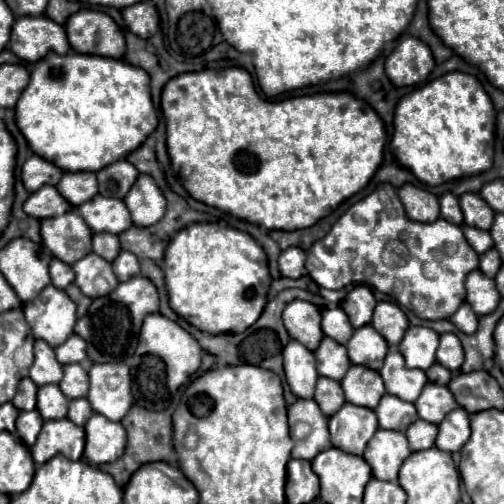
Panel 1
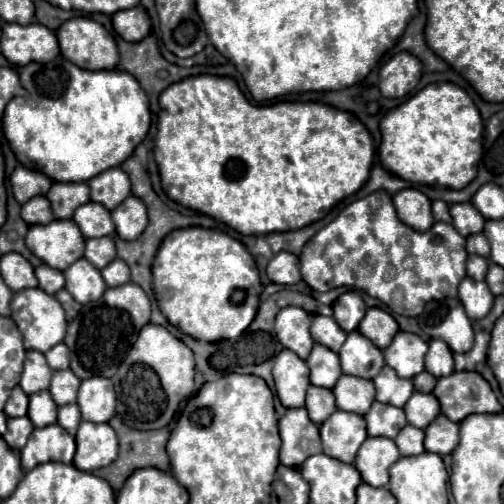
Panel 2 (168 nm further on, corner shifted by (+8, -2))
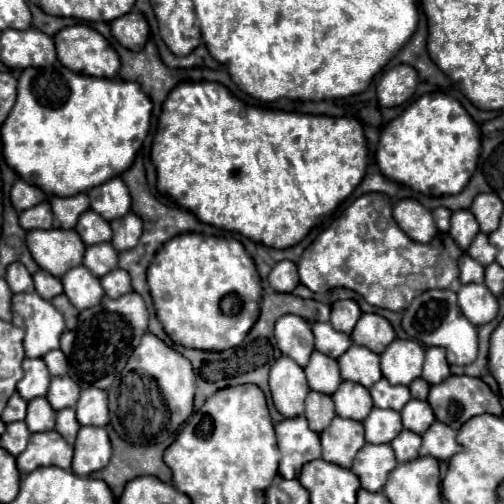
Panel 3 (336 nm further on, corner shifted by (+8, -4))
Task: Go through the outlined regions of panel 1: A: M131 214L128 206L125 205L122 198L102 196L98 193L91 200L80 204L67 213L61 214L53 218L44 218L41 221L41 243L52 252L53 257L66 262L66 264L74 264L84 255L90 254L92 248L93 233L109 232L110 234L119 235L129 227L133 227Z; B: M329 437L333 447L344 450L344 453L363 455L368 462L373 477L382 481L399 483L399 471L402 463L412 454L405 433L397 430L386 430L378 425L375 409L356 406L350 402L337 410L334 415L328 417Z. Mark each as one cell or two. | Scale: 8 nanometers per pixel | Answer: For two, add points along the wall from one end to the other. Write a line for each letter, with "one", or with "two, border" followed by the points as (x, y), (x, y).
A: two, border (75, 208), (75, 211), (93, 232)
B: two, border (379, 427), (367, 442), (363, 454)

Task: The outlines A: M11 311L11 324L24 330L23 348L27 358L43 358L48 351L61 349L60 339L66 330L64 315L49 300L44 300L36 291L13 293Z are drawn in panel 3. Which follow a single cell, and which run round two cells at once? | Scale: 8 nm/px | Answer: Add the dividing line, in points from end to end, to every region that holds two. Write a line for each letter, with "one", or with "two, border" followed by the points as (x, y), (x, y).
A: one

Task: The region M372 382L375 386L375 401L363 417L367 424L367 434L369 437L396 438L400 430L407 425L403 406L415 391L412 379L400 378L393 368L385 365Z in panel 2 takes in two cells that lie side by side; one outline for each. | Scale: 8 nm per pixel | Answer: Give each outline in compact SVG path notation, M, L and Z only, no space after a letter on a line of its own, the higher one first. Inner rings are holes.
M388 365L380 369L372 382L375 386L375 401L397 408L403 408L415 391L412 379L400 378Z
M374 401L368 413L363 417L367 424L369 437L396 438L396 435L407 425L403 408Z

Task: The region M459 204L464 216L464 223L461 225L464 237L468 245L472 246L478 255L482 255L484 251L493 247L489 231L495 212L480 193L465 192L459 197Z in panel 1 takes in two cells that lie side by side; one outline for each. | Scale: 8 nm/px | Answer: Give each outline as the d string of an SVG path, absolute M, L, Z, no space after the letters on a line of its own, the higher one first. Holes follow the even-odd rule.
M465 192L459 197L464 223L474 226L476 229L490 231L495 212L488 203L483 200L480 193Z
M465 223L461 225L461 228L468 245L472 246L472 249L475 250L478 255L482 255L484 251L492 249L493 240L489 231L476 229L474 226L468 226L468 224Z

